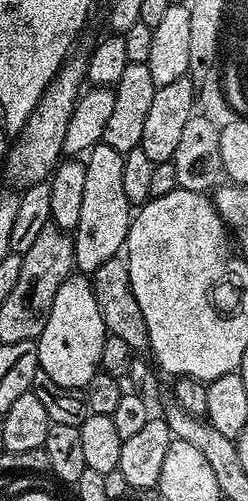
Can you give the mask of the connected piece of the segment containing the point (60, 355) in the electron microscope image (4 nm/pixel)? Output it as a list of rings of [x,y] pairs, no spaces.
[[[69,276],[58,288],[46,328],[42,328],[36,342],[40,368],[62,388],[79,391],[100,370],[102,344],[106,337],[102,312],[98,312],[98,300],[94,300],[92,283],[84,276]]]

